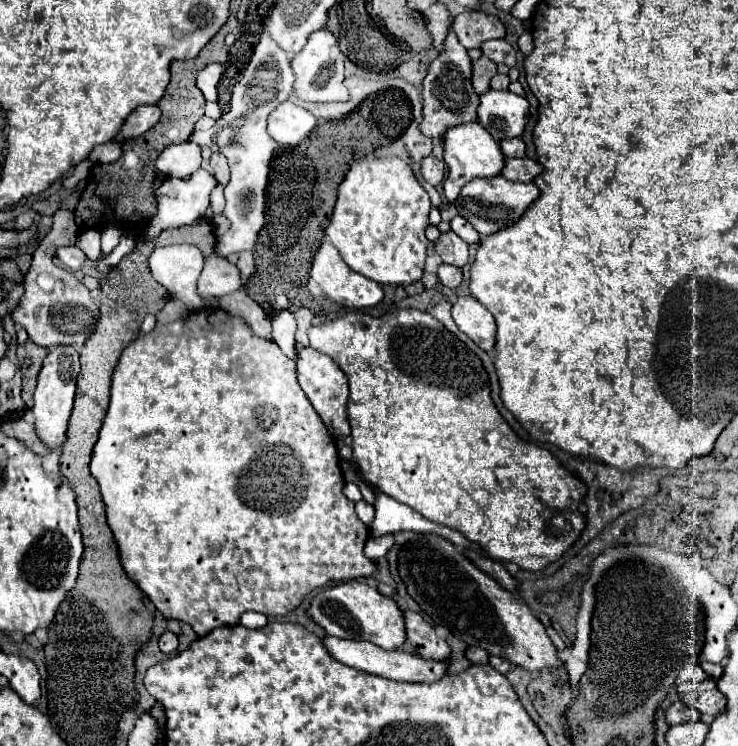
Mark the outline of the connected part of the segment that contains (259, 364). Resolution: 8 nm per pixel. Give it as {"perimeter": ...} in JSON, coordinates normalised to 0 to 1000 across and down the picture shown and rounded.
{"perimeter":[[[271,414],[266,420],[257,420],[255,425],[244,428],[244,430],[233,430],[233,433],[214,433],[209,438],[209,444],[187,452],[184,457],[179,457],[163,476],[163,484],[160,484],[160,492],[154,495],[154,503],[152,503],[152,535],[149,535],[149,546],[146,546],[146,554],[144,554],[144,562],[138,567],[138,575],[136,575],[136,586],[133,586],[133,594],[127,597],[127,607],[125,607],[125,621],[122,621],[122,631],[125,637],[130,639],[133,650],[136,650],[136,658],[138,658],[138,669],[141,669],[141,677],[144,677],[144,690],[146,690],[146,704],[154,714],[154,723],[160,728],[160,736],[163,736],[163,752],[165,752],[165,760],[168,765],[173,768],[173,773],[203,800],[203,806],[209,808],[209,814],[225,827],[225,830],[241,830],[241,832],[249,832],[255,838],[260,838],[260,843],[268,849],[268,851],[279,851],[301,838],[320,838],[325,824],[333,822],[333,819],[350,819],[360,827],[374,827],[374,824],[388,824],[393,822],[398,814],[407,811],[407,803],[420,795],[423,790],[428,787],[442,787],[444,782],[450,779],[469,779],[469,776],[485,776],[485,773],[496,773],[496,771],[504,771],[507,768],[507,755],[501,749],[493,747],[493,728],[499,723],[499,706],[485,696],[482,685],[480,685],[480,674],[472,672],[463,661],[463,653],[466,653],[466,639],[463,639],[463,631],[461,631],[461,613],[458,613],[458,602],[455,602],[455,594],[450,588],[450,583],[442,578],[439,567],[434,564],[431,554],[423,548],[420,538],[415,535],[415,529],[409,527],[404,511],[401,511],[401,487],[396,489],[398,484],[393,479],[388,479],[382,473],[382,468],[377,462],[371,462],[371,457],[363,457],[363,454],[355,454],[350,449],[344,449],[341,438],[328,428],[328,425],[320,425],[320,422],[312,422],[301,414]]]}

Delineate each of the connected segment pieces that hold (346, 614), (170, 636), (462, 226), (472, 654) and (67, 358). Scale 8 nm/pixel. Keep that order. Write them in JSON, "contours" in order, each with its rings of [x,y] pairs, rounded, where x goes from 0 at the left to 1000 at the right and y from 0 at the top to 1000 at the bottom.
{"contours":[[[[469,779],[453,787],[436,790],[420,808],[417,824],[425,835],[431,835],[444,851],[461,857],[482,857],[501,859],[518,870],[539,870],[550,859],[547,827],[539,811],[515,798],[507,787],[493,779]]],[[[222,846],[214,857],[214,865],[217,865],[217,873],[220,875],[236,875],[238,867],[241,867],[241,854],[230,846]]],[[[618,288],[618,291],[610,296],[610,304],[612,304],[612,310],[615,310],[621,318],[626,318],[634,328],[648,326],[648,320],[650,320],[650,315],[640,307],[640,302],[637,302],[629,291],[623,291],[623,288]]],[[[634,867],[631,870],[631,883],[642,891],[650,891],[650,889],[661,889],[661,875],[656,870],[648,870],[648,867]]],[[[81,462],[81,465],[68,468],[68,473],[62,476],[62,484],[57,489],[57,497],[51,503],[43,554],[49,556],[49,580],[68,605],[84,605],[84,597],[89,594],[89,575],[92,575],[92,564],[95,564],[95,554],[98,554],[98,543],[100,543],[106,500],[108,500],[106,473],[98,465]]]]}

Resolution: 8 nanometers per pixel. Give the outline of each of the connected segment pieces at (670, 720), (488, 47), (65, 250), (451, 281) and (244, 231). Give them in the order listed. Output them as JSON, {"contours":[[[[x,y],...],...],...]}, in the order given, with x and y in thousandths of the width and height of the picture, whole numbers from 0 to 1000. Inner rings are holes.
{"contours":[[[[911,942],[905,950],[902,950],[902,969],[905,972],[919,972],[919,969],[927,969],[927,966],[932,966],[932,964],[951,964],[951,958],[943,953],[943,950],[938,950],[938,948],[932,948],[932,945],[927,945],[927,942]]],[[[683,52],[659,55],[659,58],[653,58],[650,68],[653,68],[653,74],[659,74],[661,79],[667,79],[669,84],[686,84],[688,90],[696,90],[696,87],[699,87],[696,63],[688,60]]],[[[103,328],[81,331],[81,334],[76,336],[76,342],[79,342],[79,347],[81,347],[81,350],[95,361],[95,363],[106,363],[106,361],[114,355],[114,350],[117,350],[114,336],[106,334]]],[[[599,353],[599,355],[593,358],[591,366],[593,366],[596,379],[599,379],[602,385],[610,385],[610,387],[621,385],[623,377],[626,377],[626,363],[623,363],[621,358],[615,358],[615,355],[604,355],[604,353]]],[[[322,109],[322,122],[317,122],[317,141],[325,146],[322,157],[298,157],[293,168],[282,176],[266,176],[260,181],[260,189],[271,197],[293,200],[301,208],[306,208],[312,221],[312,245],[304,253],[306,277],[304,288],[314,299],[312,310],[295,318],[293,339],[298,345],[309,345],[314,339],[336,336],[344,331],[344,323],[350,318],[350,310],[360,299],[360,245],[363,245],[363,229],[366,229],[366,213],[371,210],[377,192],[360,178],[360,157],[352,157],[355,146],[363,146],[363,151],[374,143],[363,135],[352,133],[328,133],[328,125],[333,122],[331,111]],[[360,141],[360,143],[352,143]]]]}

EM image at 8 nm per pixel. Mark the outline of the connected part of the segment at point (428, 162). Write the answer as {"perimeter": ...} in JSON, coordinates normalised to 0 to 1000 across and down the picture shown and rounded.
{"perimeter":[[[580,208],[580,210],[572,213],[572,235],[575,235],[575,240],[577,240],[583,248],[599,245],[602,232],[604,232],[604,218],[602,218],[602,216],[591,213],[588,208]]]}

